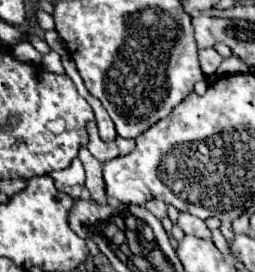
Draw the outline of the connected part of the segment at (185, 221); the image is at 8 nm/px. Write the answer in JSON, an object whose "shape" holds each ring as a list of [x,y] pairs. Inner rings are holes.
{"shape":[[[179,213],[179,221],[177,225],[187,233],[187,235],[195,235],[201,239],[211,239],[211,229],[205,225],[203,219],[193,217],[189,213]]]}

